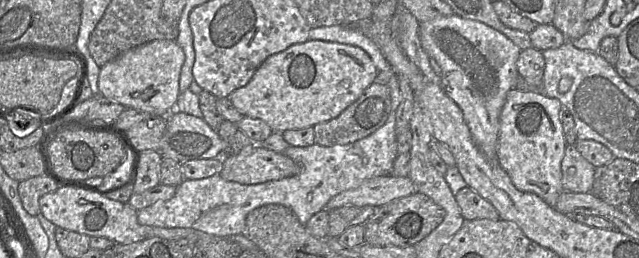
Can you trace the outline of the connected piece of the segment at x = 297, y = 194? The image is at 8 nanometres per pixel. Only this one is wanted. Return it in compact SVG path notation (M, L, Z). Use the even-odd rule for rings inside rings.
M333 25L329 27L313 28L309 31L308 39L337 42L359 47L370 56L378 73L386 72L390 74L388 88L391 98L391 109L385 124L368 137L346 145L336 145L332 147L323 147L317 144L307 147L288 146L284 154L300 167L300 172L293 177L253 185L243 185L226 181L219 174L197 180L184 179L177 186L176 192L172 198L158 201L137 211L138 222L141 225L161 228L191 228L217 237L230 237L242 234L245 228L245 220L249 212L255 208L268 204L282 205L291 209L300 223L305 225L314 214L323 210L327 202L339 193L355 188L371 178L391 174L395 159L398 156L395 126L396 111L401 102L398 76L393 72L380 48L359 27Z

